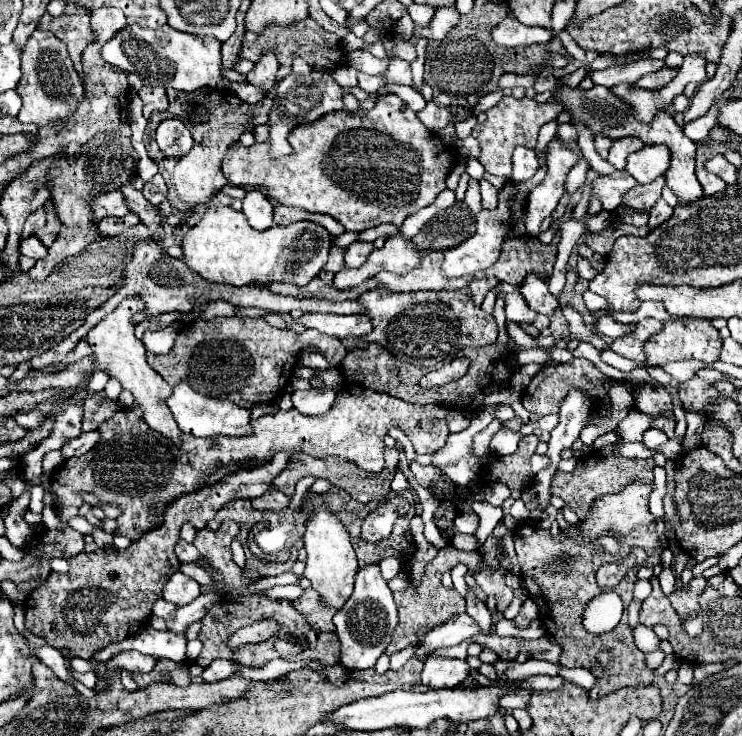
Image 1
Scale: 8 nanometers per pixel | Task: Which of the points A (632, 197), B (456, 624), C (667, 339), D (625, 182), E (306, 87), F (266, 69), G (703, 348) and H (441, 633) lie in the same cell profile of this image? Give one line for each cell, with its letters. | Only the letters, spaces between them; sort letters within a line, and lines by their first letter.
A
B H
C G
D
E
F

